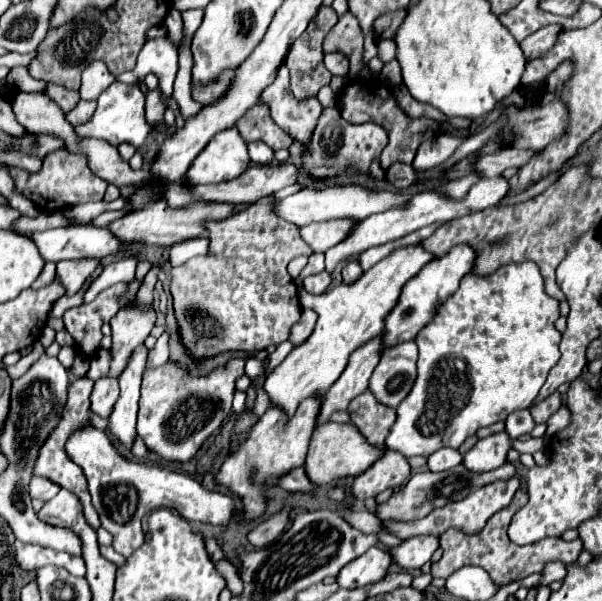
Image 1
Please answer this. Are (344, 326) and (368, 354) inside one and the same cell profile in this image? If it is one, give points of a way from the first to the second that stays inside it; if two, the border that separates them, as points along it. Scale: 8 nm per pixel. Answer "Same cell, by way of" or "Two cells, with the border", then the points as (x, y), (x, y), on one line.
Two cells, with the border (323, 395), (328, 392), (346, 369), (351, 353), (356, 348), (361, 348), (368, 340), (379, 336), (379, 333), (383, 333)

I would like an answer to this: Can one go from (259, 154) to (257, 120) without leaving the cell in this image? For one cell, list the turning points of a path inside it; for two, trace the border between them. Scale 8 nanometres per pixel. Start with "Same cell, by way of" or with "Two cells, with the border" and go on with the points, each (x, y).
Two cells, with the border (247, 143), (254, 143), (260, 141), (261, 143), (267, 144), (267, 147), (270, 147), (274, 151)

